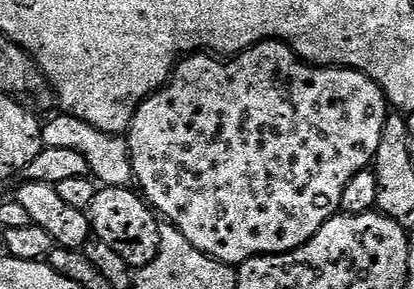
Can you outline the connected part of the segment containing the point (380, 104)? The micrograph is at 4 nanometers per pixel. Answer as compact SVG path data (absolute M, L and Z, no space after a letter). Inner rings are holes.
M265 39L264 42L258 43L254 47L249 47L247 51L242 51L239 55L233 57L219 57L213 53L187 55L179 59L166 86L159 89L154 95L146 98L138 106L136 113L132 117L128 132L128 142L130 145L130 156L132 157L132 169L134 170L134 183L142 198L154 208L155 212L169 226L180 229L180 233L184 233L184 237L188 237L188 241L192 241L192 245L196 245L196 249L200 249L205 255L210 255L213 259L219 259L221 263L241 265L247 263L250 259L255 259L258 255L282 255L286 251L295 251L300 245L304 245L328 220L339 214L342 206L342 198L344 197L344 188L348 186L348 181L352 181L352 177L356 177L356 173L367 170L373 164L374 158L376 157L376 149L380 149L380 141L384 137L384 125L386 124L387 114L388 104L386 95L367 75L359 71L353 71L347 67L319 67L317 65L311 65L305 59L300 58L287 43L279 43L277 39Z

